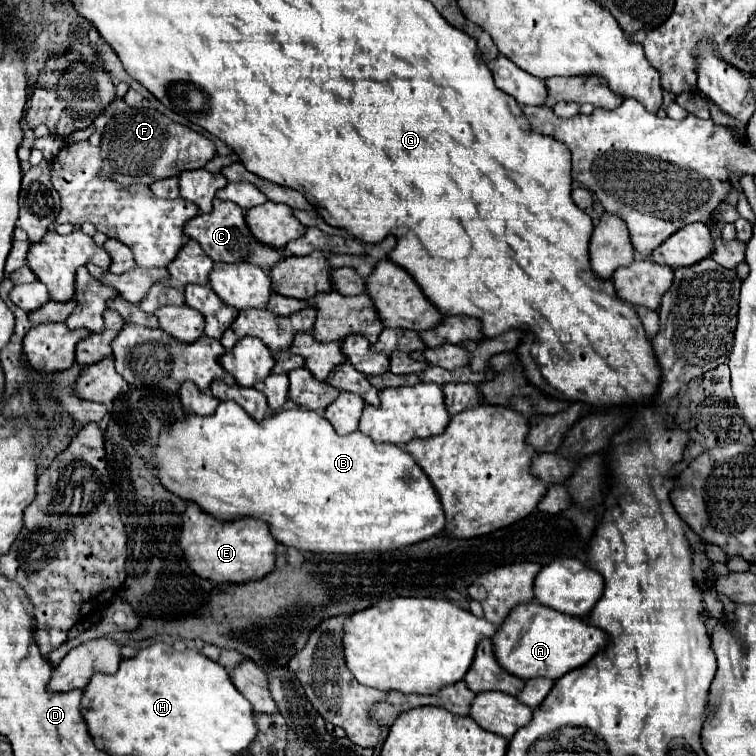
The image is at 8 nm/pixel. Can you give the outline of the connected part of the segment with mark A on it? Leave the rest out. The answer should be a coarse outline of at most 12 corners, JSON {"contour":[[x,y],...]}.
{"contour":[[539,603],[509,611],[491,641],[507,673],[559,679],[607,635]]}

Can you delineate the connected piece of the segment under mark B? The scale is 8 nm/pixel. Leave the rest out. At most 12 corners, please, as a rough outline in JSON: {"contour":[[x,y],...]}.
{"contour":[[321,413],[163,429],[159,483],[315,553],[445,527],[423,469]]}

